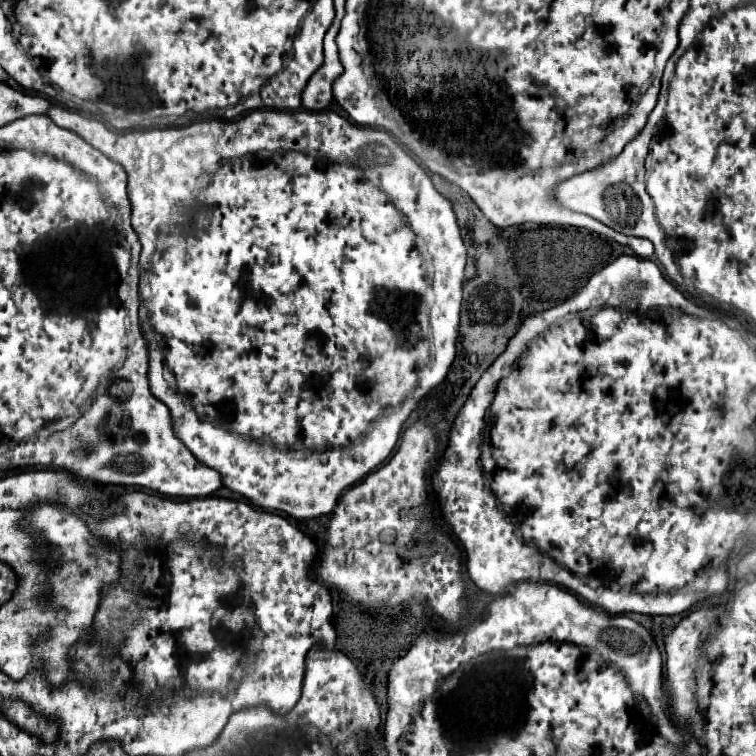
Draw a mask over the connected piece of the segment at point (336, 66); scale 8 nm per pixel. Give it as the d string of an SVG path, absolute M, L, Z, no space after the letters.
M335 16L329 32L325 34L325 62L323 66L309 78L301 102L303 108L307 110L323 110L331 104L333 94L331 94L331 86L333 82L343 74L343 66L339 60L339 52L337 52L337 44L335 44L335 36L339 32L339 24L341 18Z

